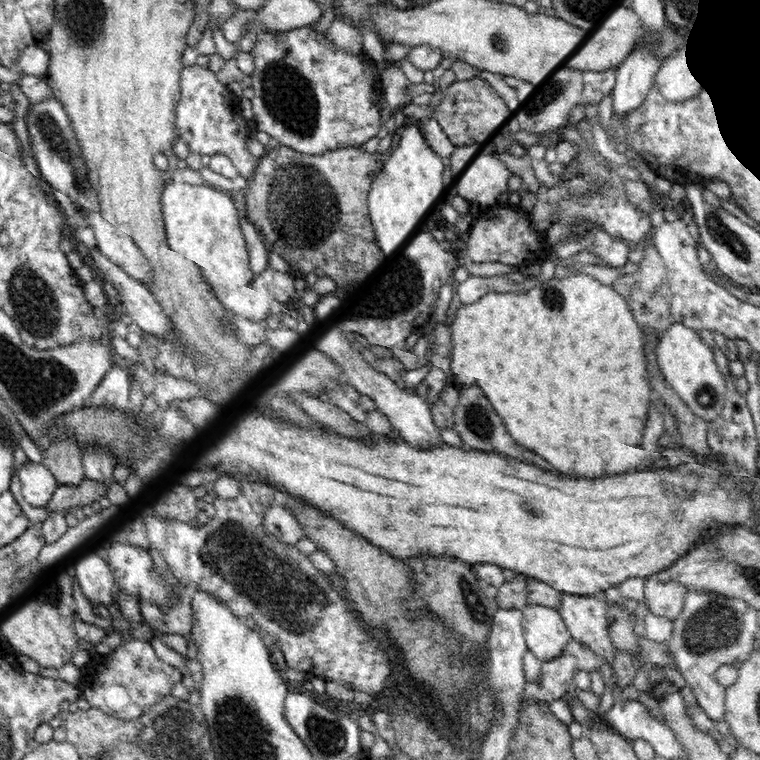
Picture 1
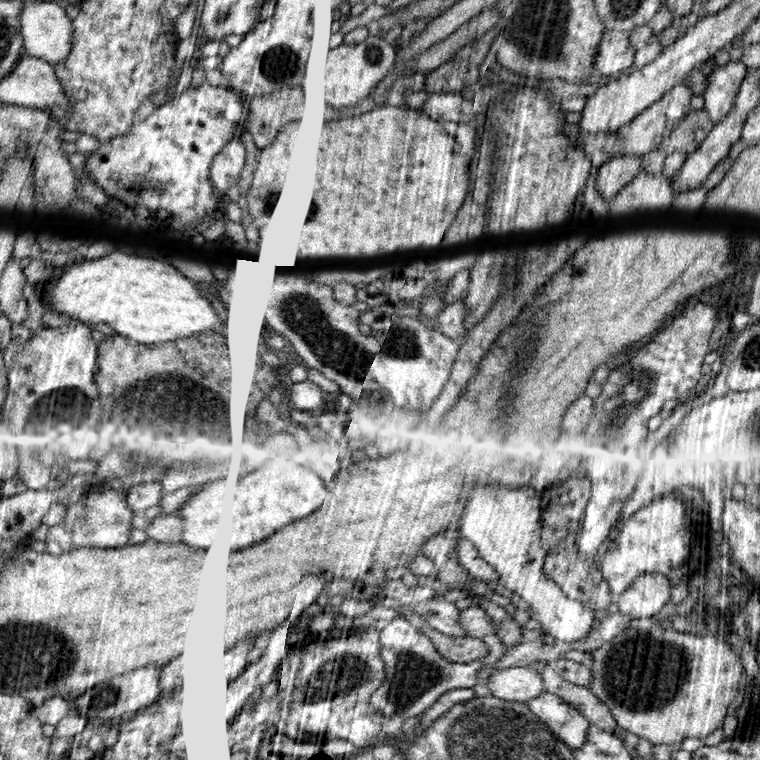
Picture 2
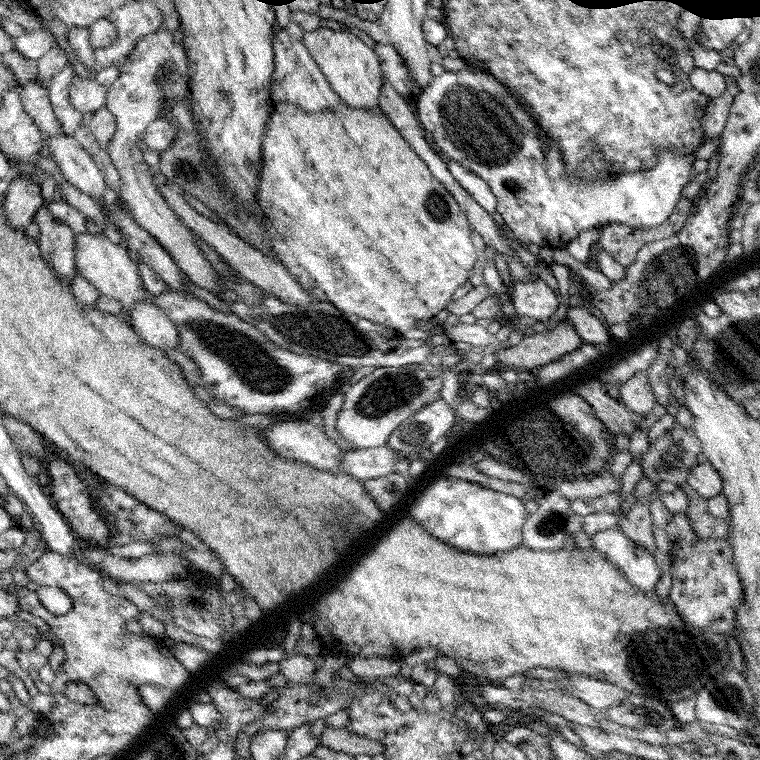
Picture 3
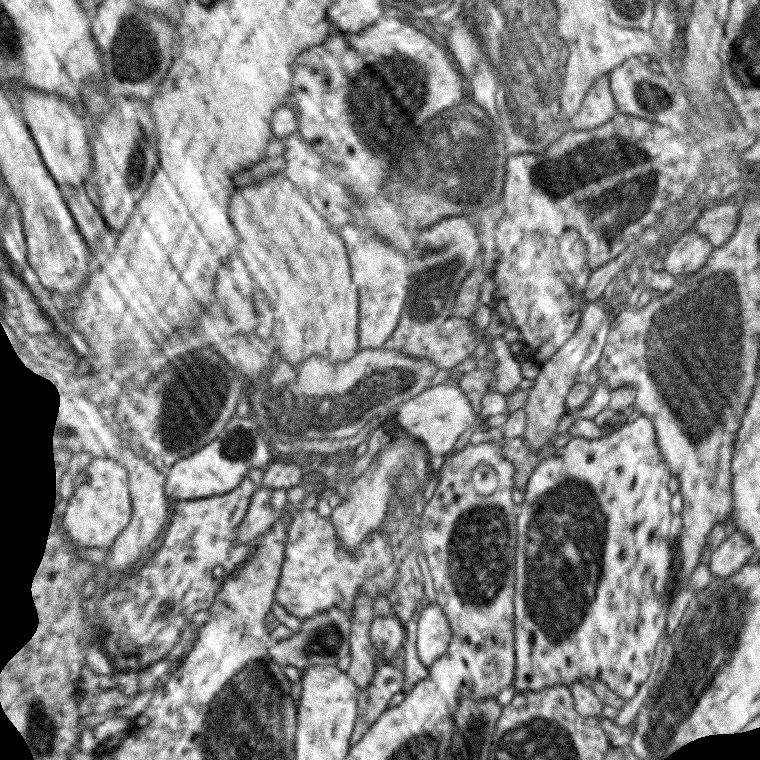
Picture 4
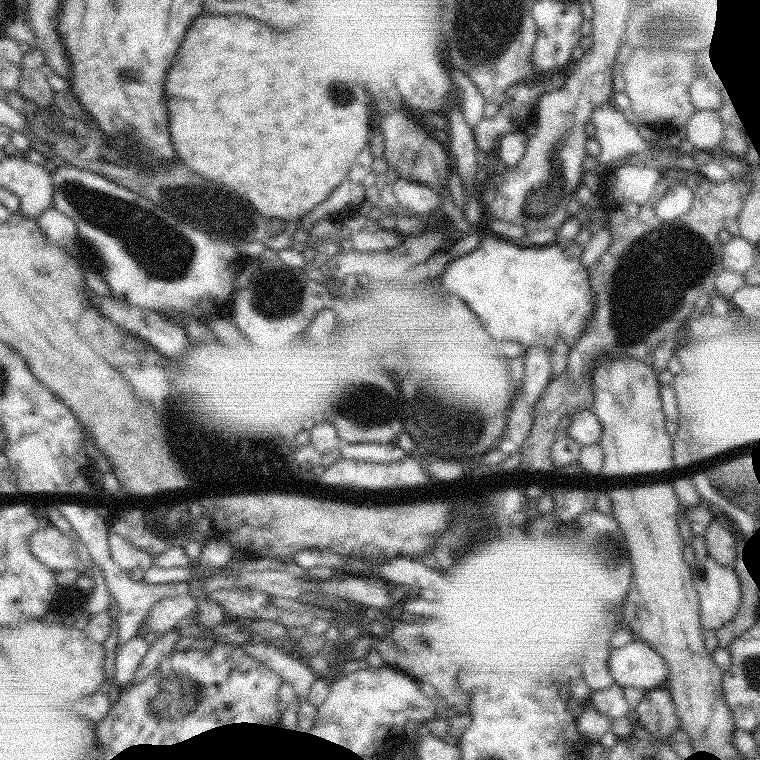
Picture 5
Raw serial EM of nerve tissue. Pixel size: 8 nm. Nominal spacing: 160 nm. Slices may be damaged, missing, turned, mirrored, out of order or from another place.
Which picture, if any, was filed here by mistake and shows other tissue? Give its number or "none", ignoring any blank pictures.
4

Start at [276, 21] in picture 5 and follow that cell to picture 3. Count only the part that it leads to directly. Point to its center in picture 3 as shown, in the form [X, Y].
[296, 76]

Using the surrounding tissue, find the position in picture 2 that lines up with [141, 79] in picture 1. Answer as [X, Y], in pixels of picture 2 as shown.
[60, 592]

